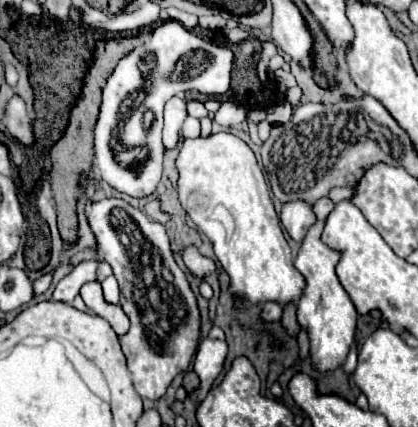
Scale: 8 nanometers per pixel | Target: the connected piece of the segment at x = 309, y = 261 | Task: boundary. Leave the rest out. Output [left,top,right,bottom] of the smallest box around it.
[295,196,357,370]

